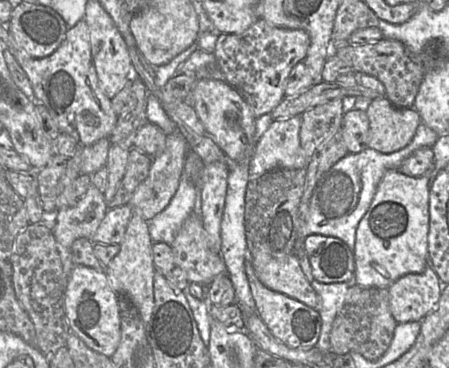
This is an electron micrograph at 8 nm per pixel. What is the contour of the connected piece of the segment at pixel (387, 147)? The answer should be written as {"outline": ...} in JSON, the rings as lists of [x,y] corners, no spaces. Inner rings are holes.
{"outline":[[[386,96],[372,100],[365,111],[369,119],[368,147],[382,153],[396,152],[407,146],[422,123],[418,111],[397,107]]]}

